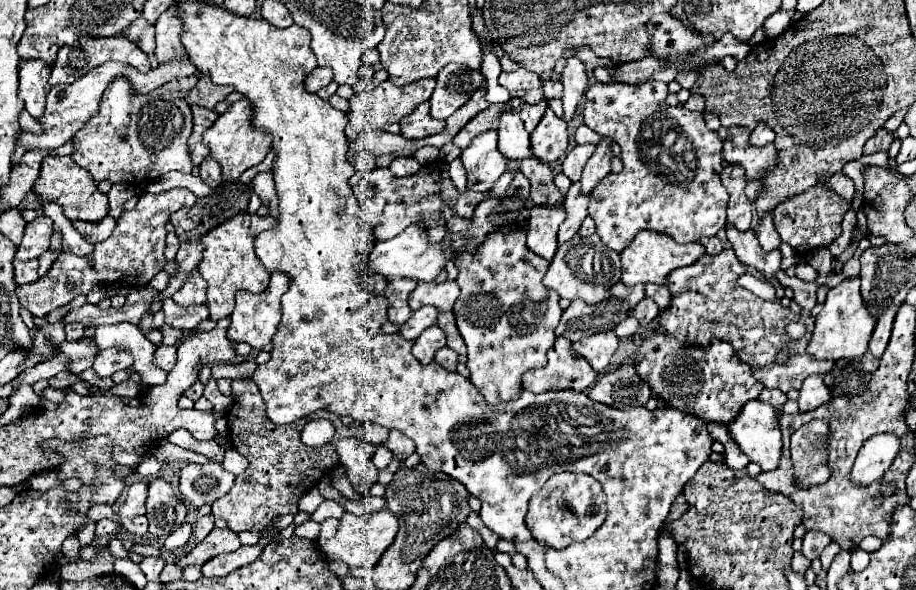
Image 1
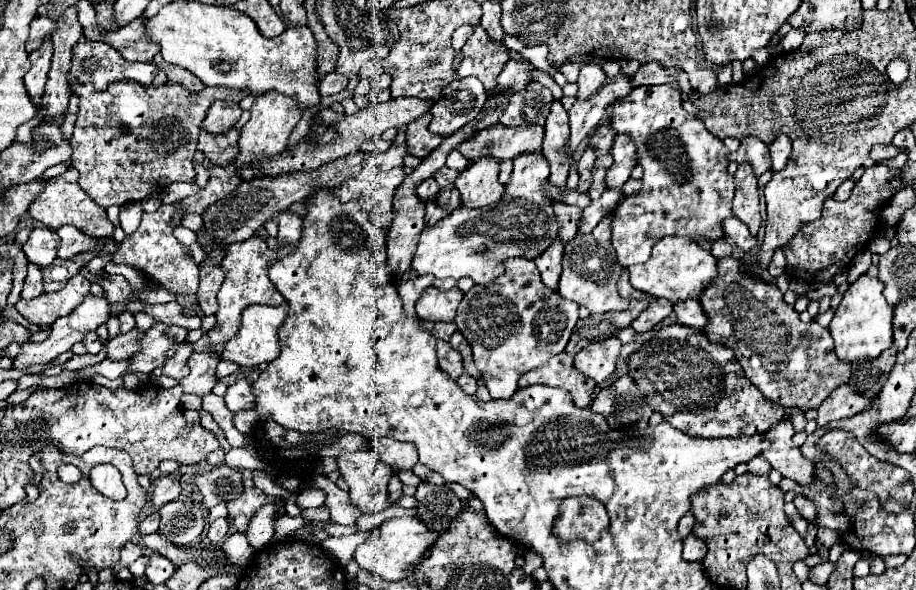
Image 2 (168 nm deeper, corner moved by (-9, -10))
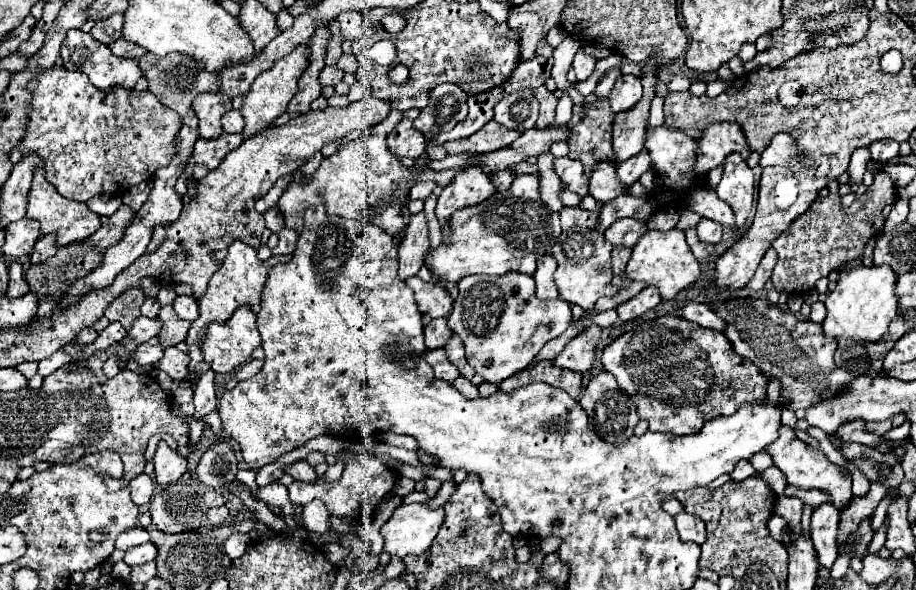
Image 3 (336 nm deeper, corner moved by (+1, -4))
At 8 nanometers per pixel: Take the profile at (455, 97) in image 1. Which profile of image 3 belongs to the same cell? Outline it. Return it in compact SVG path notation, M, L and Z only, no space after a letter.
M440 83L430 91L428 105L420 111L420 115L414 121L414 129L424 133L428 141L442 133L454 129L460 121L466 119L468 107L466 107L468 95L452 83Z

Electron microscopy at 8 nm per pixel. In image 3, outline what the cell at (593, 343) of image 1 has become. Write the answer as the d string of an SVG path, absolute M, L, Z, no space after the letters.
M598 325L586 327L562 349L562 353L554 359L554 365L560 369L586 373L592 367L600 333L602 333L602 329Z

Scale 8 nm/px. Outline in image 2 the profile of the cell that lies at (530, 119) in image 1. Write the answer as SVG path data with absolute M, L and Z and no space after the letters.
M496 123L478 133L480 135L474 135L458 147L458 151L470 161L476 161L486 155L492 155L496 159L514 159L524 151L540 151L544 139L542 125L522 129Z

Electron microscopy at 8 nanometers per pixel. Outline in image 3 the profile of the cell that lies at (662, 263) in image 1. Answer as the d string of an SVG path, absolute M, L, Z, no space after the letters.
M680 229L646 231L634 245L626 273L634 281L644 281L646 285L656 287L660 291L660 297L668 301L668 299L674 299L684 287L692 285L700 277L700 265L686 243L684 231Z

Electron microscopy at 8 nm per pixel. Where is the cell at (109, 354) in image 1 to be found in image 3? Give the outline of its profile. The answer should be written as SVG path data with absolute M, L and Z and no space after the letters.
M172 305L162 307L158 319L164 323L162 333L160 333L160 341L162 341L162 345L170 347L170 345L178 345L180 341L186 339L190 323L184 321L184 319L180 319L180 317L176 315L176 311L174 311Z

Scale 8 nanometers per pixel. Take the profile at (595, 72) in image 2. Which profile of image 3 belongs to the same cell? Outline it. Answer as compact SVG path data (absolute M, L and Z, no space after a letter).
M578 51L576 57L574 57L574 63L572 63L578 81L586 81L592 75L594 65L596 65L596 57L592 57L592 55L584 53L584 51Z

